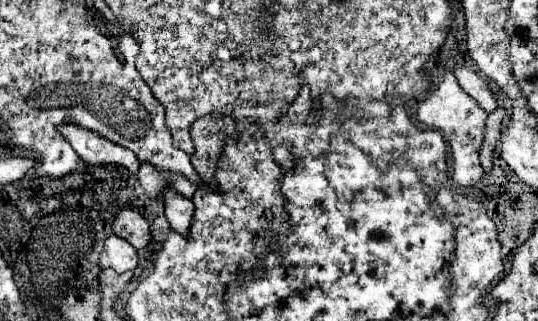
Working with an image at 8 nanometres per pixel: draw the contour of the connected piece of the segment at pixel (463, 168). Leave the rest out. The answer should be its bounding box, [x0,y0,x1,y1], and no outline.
[417,72,487,188]

